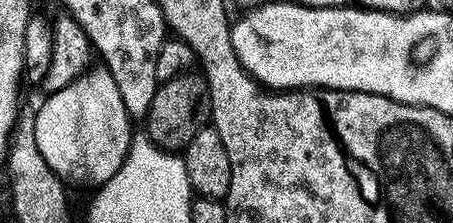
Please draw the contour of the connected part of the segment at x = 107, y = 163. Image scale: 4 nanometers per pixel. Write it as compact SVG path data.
M90 67L75 82L71 82L63 90L48 93L44 98L46 100L42 102L41 109L35 112L33 121L35 142L39 146L39 154L47 158L47 166L51 166L51 170L55 170L59 179L70 185L73 183L100 186L107 183L117 173L119 166L123 166L129 153L129 143L135 135L134 129L129 129L131 119L119 94L119 86L115 86L115 78L111 78L108 68Z

